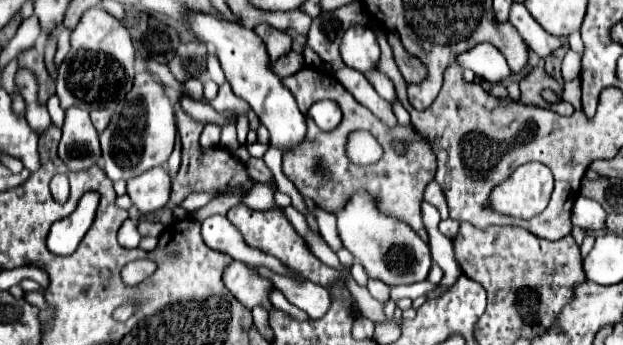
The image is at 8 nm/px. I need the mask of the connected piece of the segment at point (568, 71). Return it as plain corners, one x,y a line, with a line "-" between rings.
567,50
565,58
563,58
563,80
571,80
575,76
579,76
579,70
581,70
581,56
573,50

